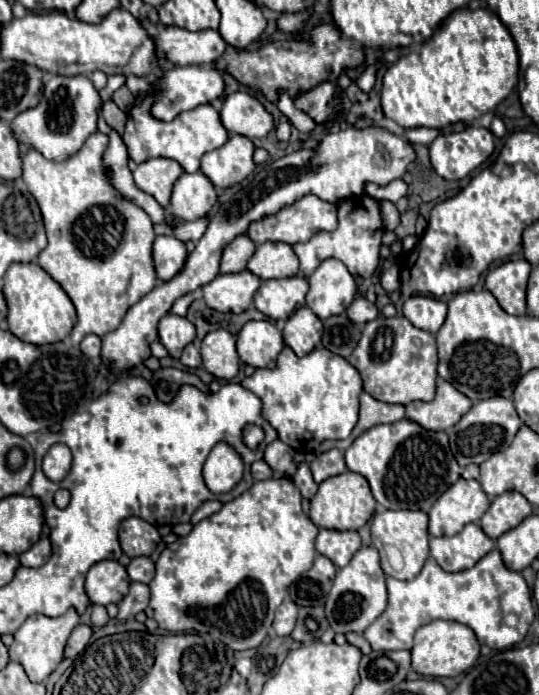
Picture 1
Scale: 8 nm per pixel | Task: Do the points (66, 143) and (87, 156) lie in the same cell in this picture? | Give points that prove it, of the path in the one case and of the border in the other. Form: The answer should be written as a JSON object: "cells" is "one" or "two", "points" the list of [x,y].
{"cells":"two","points":[[27,148],[33,147],[49,160],[65,161],[71,159],[71,156],[75,156],[83,147],[83,144],[85,144],[87,138],[97,131]]}

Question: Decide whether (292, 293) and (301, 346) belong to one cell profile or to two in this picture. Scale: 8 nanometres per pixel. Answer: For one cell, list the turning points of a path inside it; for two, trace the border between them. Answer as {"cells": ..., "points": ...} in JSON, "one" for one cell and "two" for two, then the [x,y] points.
{"cells":"two","points":[[282,323],[284,321],[287,321],[287,318],[291,316],[293,312],[296,312],[299,308],[302,308],[306,305]]}

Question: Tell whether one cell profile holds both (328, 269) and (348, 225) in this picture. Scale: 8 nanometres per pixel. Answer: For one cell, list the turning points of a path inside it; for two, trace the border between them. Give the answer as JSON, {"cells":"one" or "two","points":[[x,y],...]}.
{"cells":"two","points":[[308,279],[319,267],[319,264],[329,258],[336,258],[343,262],[347,270],[355,277]]}

